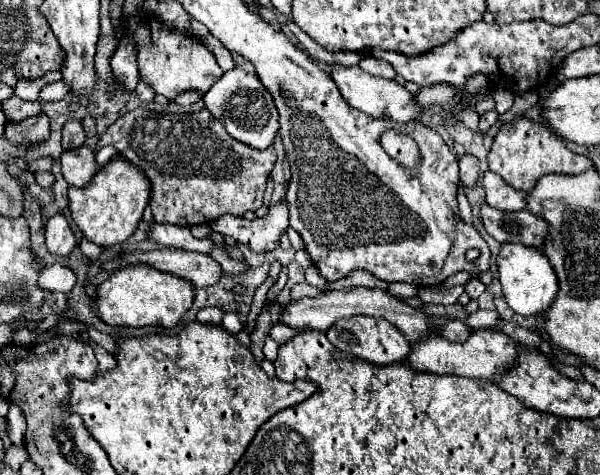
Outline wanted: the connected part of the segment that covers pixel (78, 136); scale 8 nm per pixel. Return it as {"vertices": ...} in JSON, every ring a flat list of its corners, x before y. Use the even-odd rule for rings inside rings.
{"vertices":[[69,120,63,128,63,148,79,148,83,146,87,140,85,128,81,124,81,120]]}

